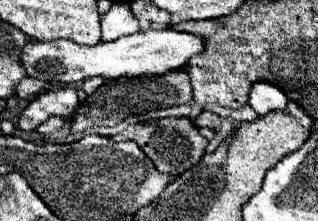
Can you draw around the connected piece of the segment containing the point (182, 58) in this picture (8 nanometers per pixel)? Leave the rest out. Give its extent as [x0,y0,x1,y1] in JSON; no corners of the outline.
[21,30,205,84]

